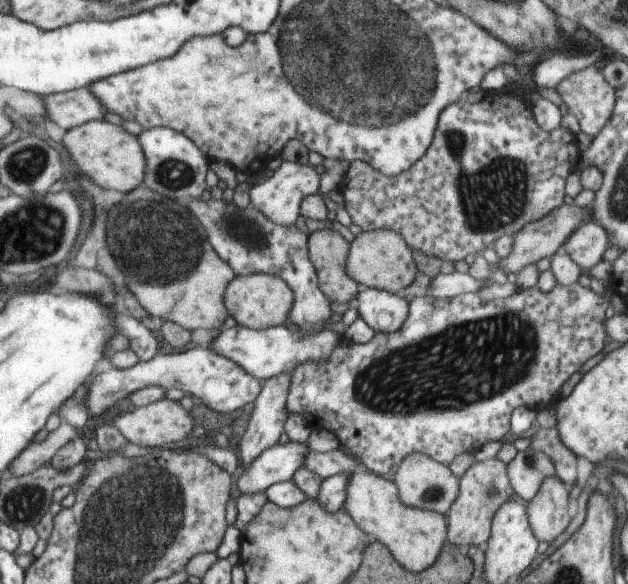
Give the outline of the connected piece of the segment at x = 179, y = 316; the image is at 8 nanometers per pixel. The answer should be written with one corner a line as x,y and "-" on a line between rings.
143,184
125,195
125,198
112,205
108,212
105,224
106,242
117,268
125,274
125,283
129,285
129,290
136,296
139,304
149,314
159,316
164,321
173,321
191,332
199,328
209,331
222,329
229,315
224,294
236,274
229,264
217,256
206,239
204,228
198,224
197,217
193,216
184,201
145,190

